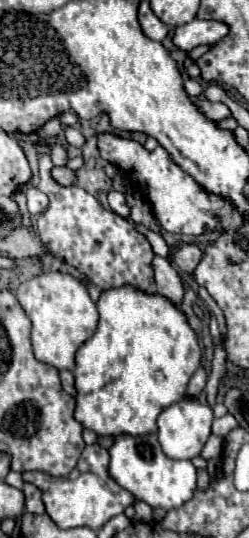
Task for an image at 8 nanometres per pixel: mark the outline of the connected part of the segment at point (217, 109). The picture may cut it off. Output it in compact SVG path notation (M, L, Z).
M198 99L196 105L200 107L200 111L202 111L204 115L208 115L208 117L214 119L214 121L222 121L222 119L232 117L230 109L228 109L224 103L212 103L212 101L208 101L208 99Z

